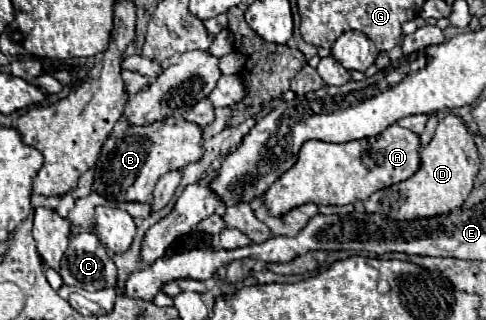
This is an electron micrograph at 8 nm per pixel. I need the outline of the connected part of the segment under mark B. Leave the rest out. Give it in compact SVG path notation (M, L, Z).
M183 117L163 119L145 127L127 127L121 135L105 141L97 161L97 183L93 183L93 191L109 201L149 203L153 199L153 187L161 175L171 169L183 169L185 165L199 161L201 155L201 127Z

